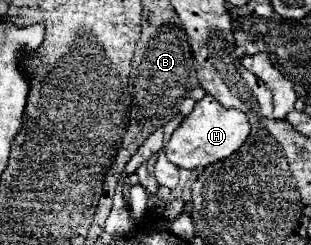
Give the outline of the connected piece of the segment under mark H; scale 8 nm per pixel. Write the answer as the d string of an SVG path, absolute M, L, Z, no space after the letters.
M207 94L195 104L191 114L187 114L179 124L179 128L173 132L171 140L165 146L167 158L179 168L187 168L187 170L205 168L217 160L231 156L245 142L245 138L249 136L249 130L251 130L251 124L243 112L233 108L227 110Z

